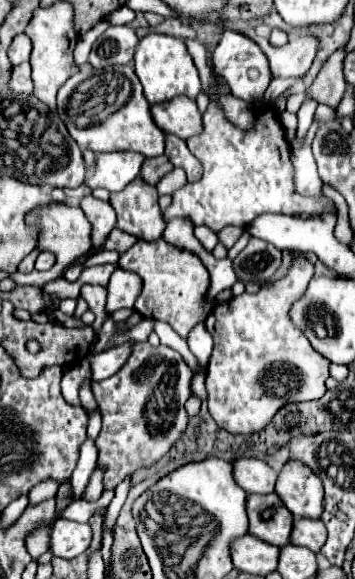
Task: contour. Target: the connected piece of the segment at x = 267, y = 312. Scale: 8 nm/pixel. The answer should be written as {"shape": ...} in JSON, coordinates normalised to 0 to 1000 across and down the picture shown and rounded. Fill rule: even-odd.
{"shape":[[[823,432],[823,459],[811,463],[811,473],[794,484],[777,484],[766,491],[744,491],[732,504],[721,508],[676,508],[642,525],[614,525],[592,546],[580,549],[580,566],[603,584],[603,608],[586,625],[580,639],[580,677],[586,677],[586,705],[608,732],[642,746],[659,750],[704,750],[721,743],[738,743],[749,732],[761,732],[772,712],[794,705],[794,698],[811,694],[868,694],[896,691],[918,677],[918,653],[930,625],[885,608],[873,591],[817,560],[817,549],[806,539],[817,535],[817,525],[839,518],[851,504],[862,504],[862,491],[885,477],[885,456],[851,442],[851,435]]]}

